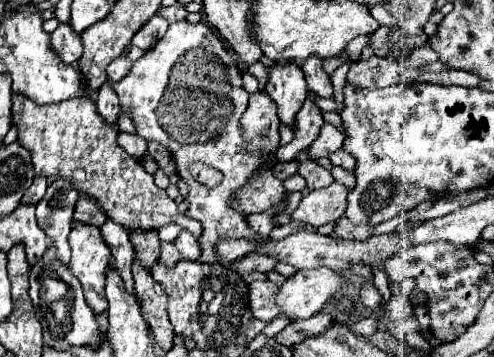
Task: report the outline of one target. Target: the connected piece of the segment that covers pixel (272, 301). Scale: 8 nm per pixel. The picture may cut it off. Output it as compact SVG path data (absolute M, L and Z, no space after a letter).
M259 280L249 284L249 306L253 310L253 316L259 320L273 320L281 314L277 306L277 294L279 286L271 280Z

